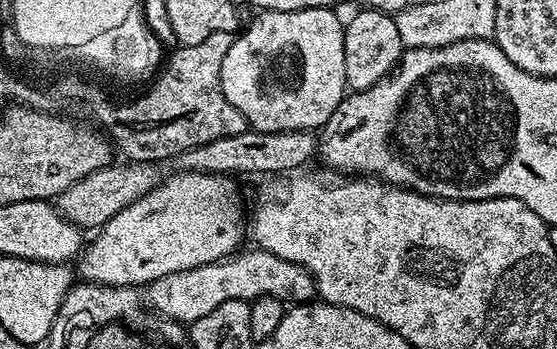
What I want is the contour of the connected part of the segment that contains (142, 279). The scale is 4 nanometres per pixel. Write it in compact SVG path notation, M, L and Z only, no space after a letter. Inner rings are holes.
M180 171L171 173L168 179L166 176L152 191L145 193L145 197L121 209L121 213L114 215L96 234L99 236L84 246L77 259L78 278L110 287L139 289L157 281L157 277L169 277L171 273L197 269L236 254L244 246L245 211L243 215L243 203L239 200L234 181L230 175L210 175L204 171Z

